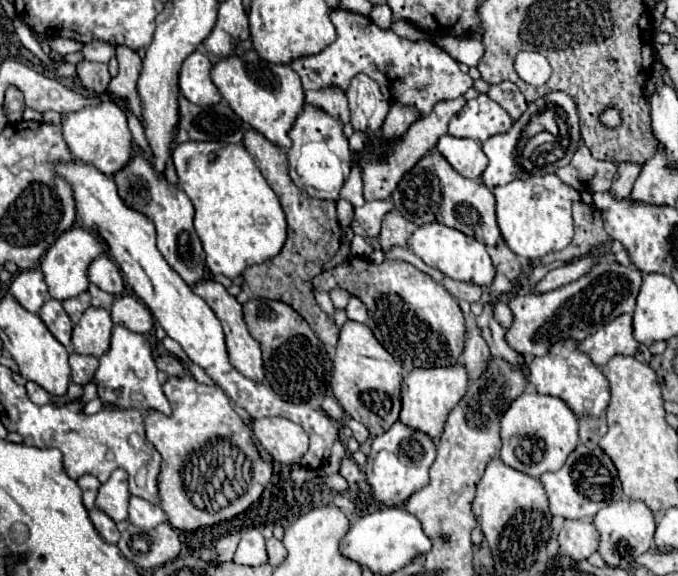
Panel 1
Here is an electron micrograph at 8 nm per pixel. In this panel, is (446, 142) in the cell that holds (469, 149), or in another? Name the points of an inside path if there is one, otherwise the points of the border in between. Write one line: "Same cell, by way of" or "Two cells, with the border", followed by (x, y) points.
Same cell, by way of (457, 150)

